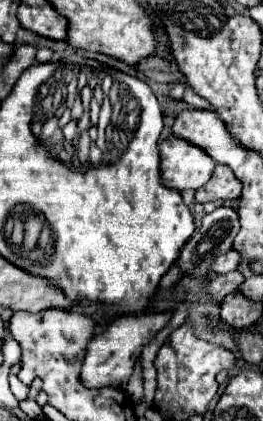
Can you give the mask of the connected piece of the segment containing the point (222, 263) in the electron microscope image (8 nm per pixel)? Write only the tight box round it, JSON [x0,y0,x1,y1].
[211,249,241,273]

